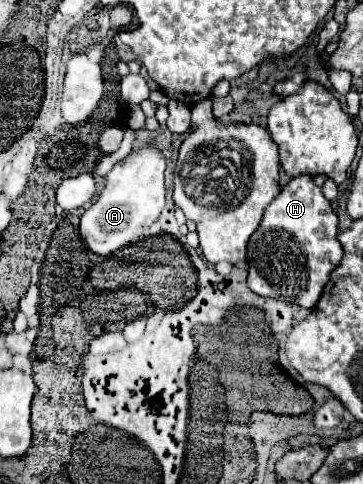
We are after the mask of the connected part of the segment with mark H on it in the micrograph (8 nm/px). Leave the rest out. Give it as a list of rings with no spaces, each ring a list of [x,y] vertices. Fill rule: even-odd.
[[[293,178],[281,188],[273,204],[267,206],[261,226],[249,240],[249,288],[259,296],[285,300],[311,310],[321,298],[331,270],[337,268],[343,256],[341,242],[337,240],[337,226],[339,218],[313,178]]]

